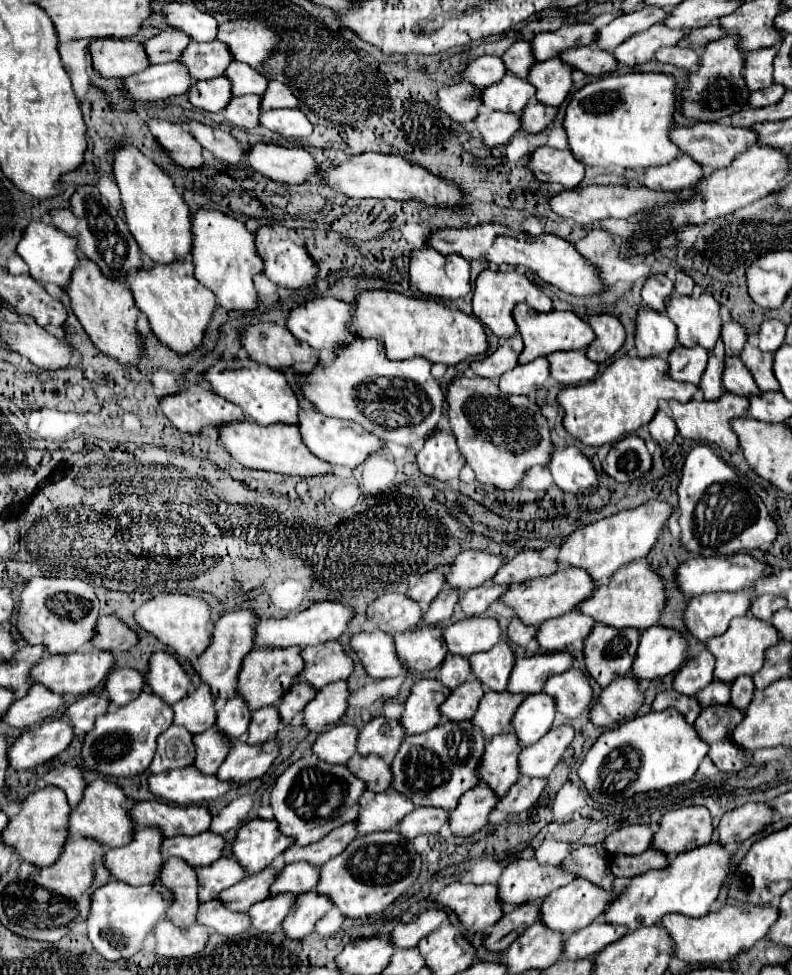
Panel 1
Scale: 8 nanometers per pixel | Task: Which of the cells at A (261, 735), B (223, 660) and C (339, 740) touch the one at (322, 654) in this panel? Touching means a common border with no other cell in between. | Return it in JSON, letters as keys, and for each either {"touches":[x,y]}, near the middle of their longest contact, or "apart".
{"A":"apart","B":"apart","C":"apart"}

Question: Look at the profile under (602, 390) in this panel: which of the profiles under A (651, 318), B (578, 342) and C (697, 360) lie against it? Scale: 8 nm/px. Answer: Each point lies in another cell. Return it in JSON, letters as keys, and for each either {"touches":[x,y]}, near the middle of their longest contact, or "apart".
{"A":{"touches":[652,357]},"B":"apart","C":{"touches":[676,379]}}

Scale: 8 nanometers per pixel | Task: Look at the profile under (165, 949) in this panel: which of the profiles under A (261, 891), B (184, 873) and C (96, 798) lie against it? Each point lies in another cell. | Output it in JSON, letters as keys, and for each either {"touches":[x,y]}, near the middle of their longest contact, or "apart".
{"A":"apart","B":{"touches":[178,926]},"C":"apart"}

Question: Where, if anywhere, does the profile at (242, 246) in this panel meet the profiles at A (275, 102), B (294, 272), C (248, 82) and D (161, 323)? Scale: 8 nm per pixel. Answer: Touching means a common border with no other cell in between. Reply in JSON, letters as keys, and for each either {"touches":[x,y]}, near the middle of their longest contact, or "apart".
{"A":"apart","B":{"touches":[259,254]},"C":"apart","D":{"touches":[201,284]}}

